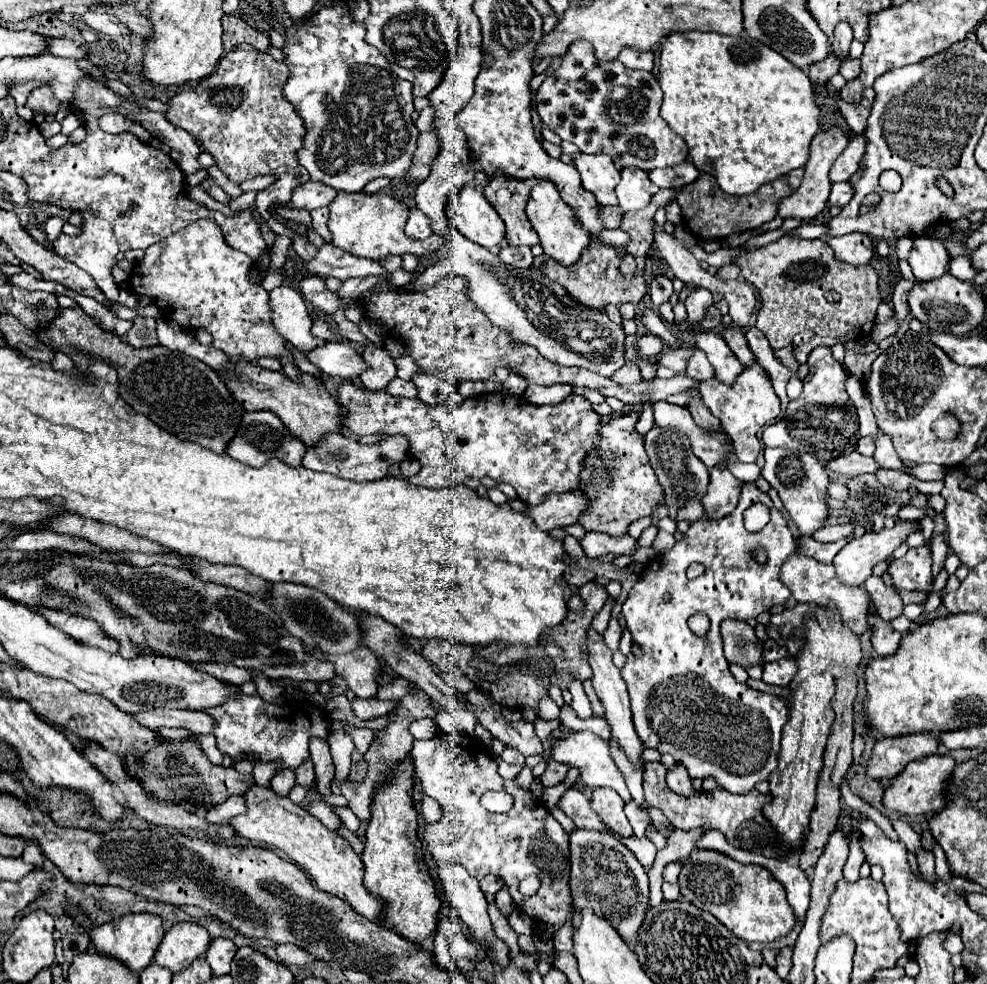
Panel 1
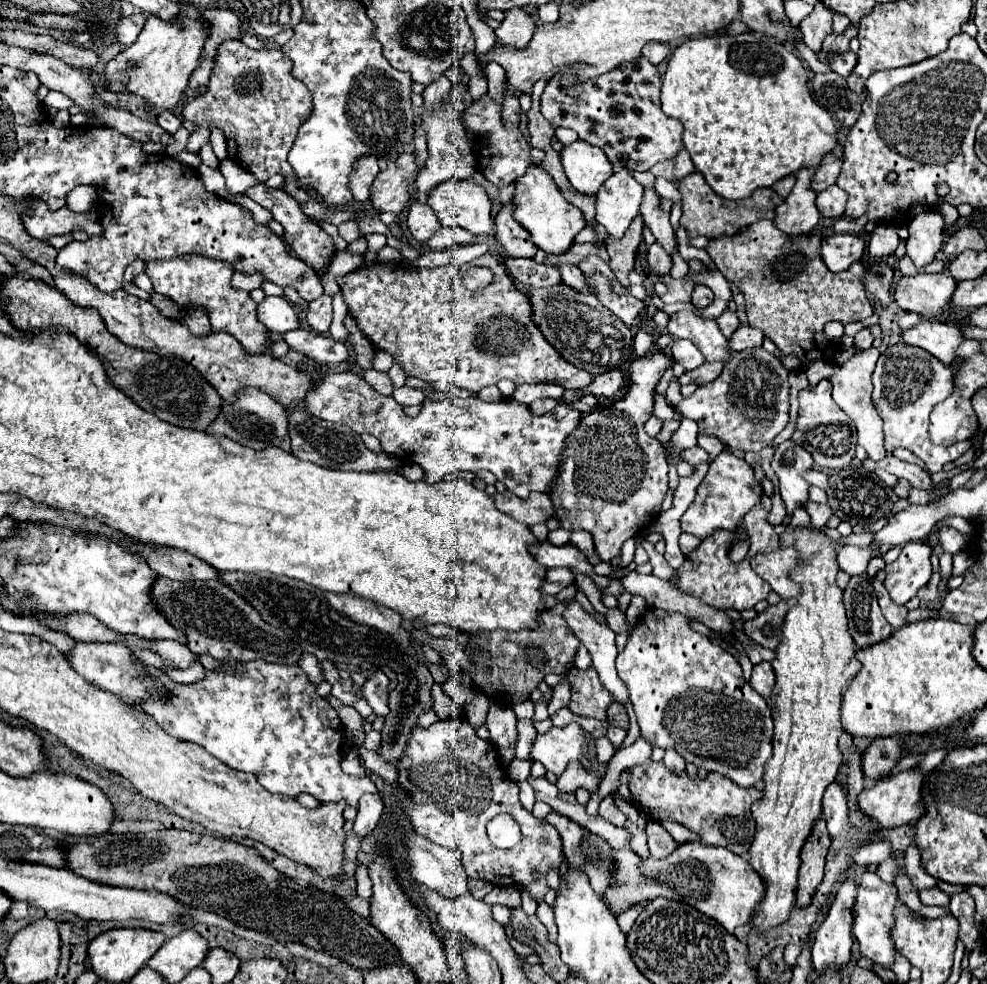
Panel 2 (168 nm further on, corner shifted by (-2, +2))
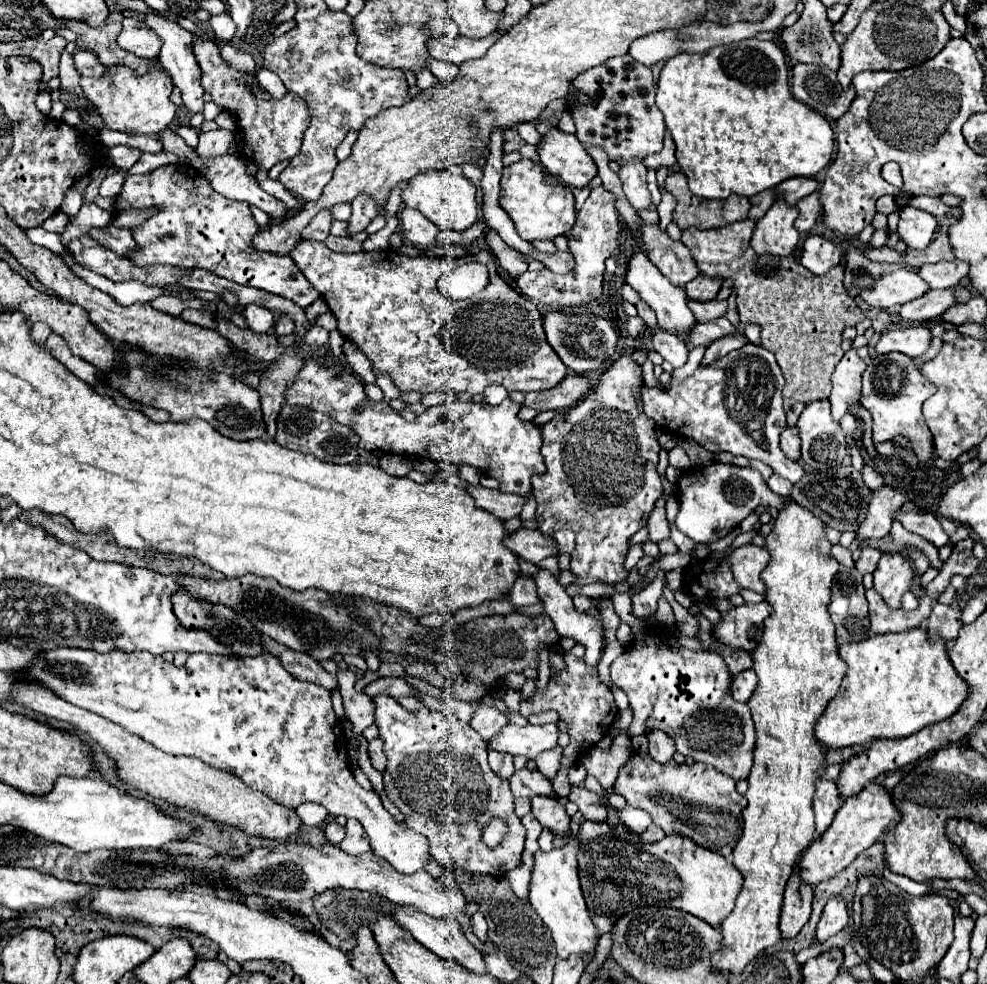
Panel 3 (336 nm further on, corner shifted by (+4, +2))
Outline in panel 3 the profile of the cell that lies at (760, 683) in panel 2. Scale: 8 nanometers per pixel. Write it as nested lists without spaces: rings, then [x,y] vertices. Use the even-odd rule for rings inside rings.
[[[746,669],[738,675],[734,675],[732,681],[732,695],[736,701],[748,701],[752,697],[752,693],[758,687],[758,677],[754,673],[754,669]]]

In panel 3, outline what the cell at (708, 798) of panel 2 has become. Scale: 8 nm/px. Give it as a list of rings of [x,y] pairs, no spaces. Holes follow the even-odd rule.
[[[632,753],[618,771],[614,791],[626,797],[628,805],[648,811],[666,835],[680,833],[726,859],[742,835],[742,807],[746,805],[746,797],[736,791],[734,779],[722,775],[712,765],[678,765],[676,761],[660,765],[650,755]]]

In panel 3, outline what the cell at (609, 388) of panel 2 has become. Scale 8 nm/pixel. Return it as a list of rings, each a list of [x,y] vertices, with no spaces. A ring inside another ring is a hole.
[[[570,373],[562,383],[558,383],[552,389],[528,393],[524,405],[532,407],[532,409],[540,409],[540,411],[572,409],[588,395],[590,389],[592,389],[592,385],[590,385],[588,377]]]

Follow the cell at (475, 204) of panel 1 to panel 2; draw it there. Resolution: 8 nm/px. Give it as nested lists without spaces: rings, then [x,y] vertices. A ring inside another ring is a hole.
[[[448,179],[446,183],[440,183],[438,187],[434,187],[434,191],[430,191],[428,199],[426,199],[426,205],[432,207],[432,211],[436,213],[440,225],[446,225],[446,227],[462,227],[466,231],[470,231],[472,235],[490,235],[494,225],[492,225],[492,219],[490,219],[490,199],[484,191],[484,187],[476,185],[474,181],[470,179]]]

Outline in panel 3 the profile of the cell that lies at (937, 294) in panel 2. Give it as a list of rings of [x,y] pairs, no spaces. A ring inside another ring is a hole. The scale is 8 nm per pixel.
[[[904,269],[884,273],[874,287],[868,291],[860,291],[862,299],[876,309],[892,311],[908,301],[914,301],[928,293],[928,283],[918,275]]]

